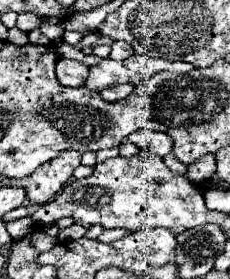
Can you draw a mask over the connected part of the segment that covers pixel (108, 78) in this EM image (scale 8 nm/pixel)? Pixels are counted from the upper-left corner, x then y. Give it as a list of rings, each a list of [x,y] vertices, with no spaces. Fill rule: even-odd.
[[[133,54],[131,58],[121,62],[105,58],[89,68],[85,88],[89,88],[91,92],[101,92],[107,86],[115,86],[115,84],[125,84],[125,82],[137,84],[161,70],[183,74],[183,72],[191,72],[193,66],[189,62],[169,62],[163,58],[149,58],[143,54]]]

